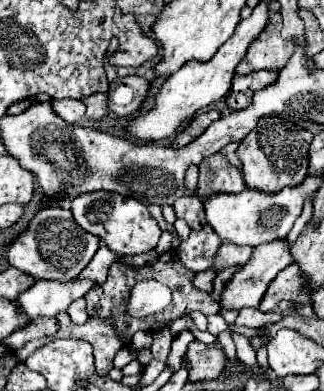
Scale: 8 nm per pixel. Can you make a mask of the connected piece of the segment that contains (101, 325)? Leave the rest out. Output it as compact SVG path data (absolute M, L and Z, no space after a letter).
M67 313L57 315L59 319L59 331L53 335L53 339L83 339L93 345L95 353L95 365L99 375L107 375L113 369L113 357L123 347L123 343L117 339L115 329L109 321L91 317L83 325L75 325Z

